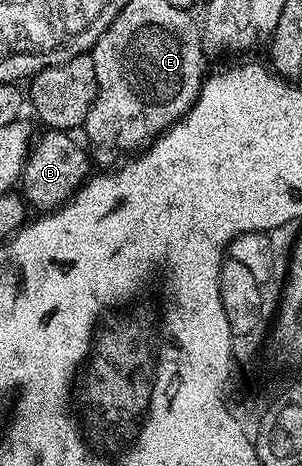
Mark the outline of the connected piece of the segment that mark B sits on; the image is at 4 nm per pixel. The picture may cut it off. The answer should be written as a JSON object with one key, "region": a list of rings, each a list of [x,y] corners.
{"region":[[[49,129],[43,133],[41,138],[39,135],[33,141],[28,156],[24,159],[24,171],[18,175],[18,186],[29,207],[37,206],[37,211],[51,212],[64,205],[88,181],[94,166],[89,151],[84,151],[72,139],[71,133]]]}

